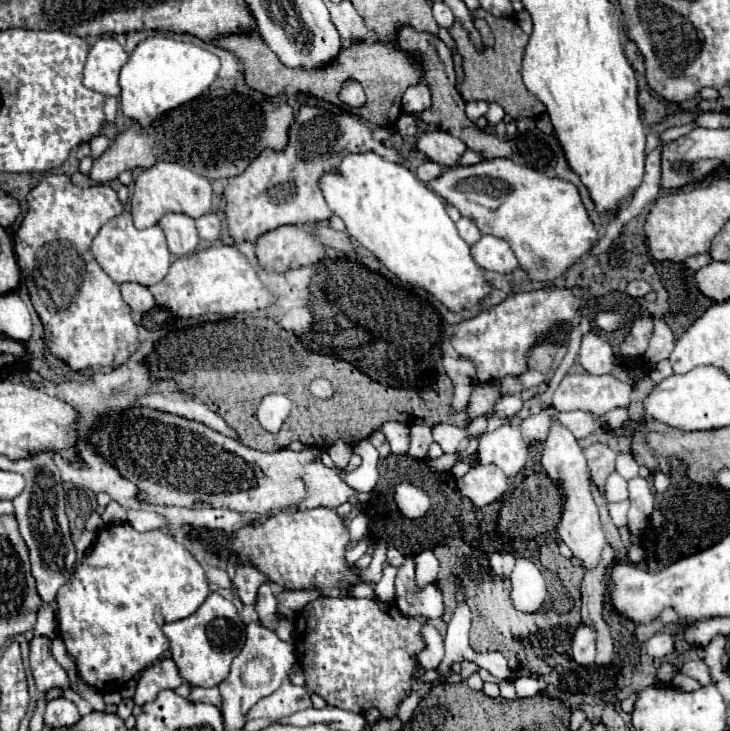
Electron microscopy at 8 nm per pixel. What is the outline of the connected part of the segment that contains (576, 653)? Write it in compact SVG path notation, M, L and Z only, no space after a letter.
M579 625L575 637L573 637L573 645L571 645L571 657L575 663L587 667L593 665L595 661L595 629L589 625Z

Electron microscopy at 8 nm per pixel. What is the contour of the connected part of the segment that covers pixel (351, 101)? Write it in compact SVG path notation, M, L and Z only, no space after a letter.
M355 79L345 81L341 85L339 99L349 107L361 107L365 103L365 93L363 93L363 87L359 85L359 81L355 81Z

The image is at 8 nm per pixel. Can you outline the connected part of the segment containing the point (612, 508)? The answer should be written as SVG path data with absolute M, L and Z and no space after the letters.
M629 501L609 503L609 515L617 527L627 527L627 511L629 511Z

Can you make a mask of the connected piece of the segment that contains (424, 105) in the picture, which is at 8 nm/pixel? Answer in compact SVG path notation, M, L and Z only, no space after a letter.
M417 83L409 87L403 95L403 109L407 113L421 113L431 107L431 93L425 83Z

